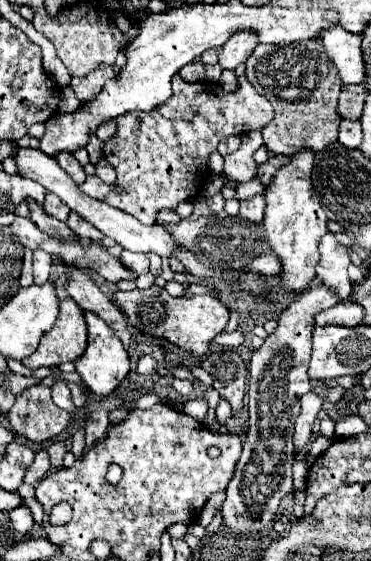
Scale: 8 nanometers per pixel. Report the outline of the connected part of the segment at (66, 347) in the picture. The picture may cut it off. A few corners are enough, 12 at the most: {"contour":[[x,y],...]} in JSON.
{"contour":[[55,282],[61,310],[39,348],[23,360],[29,370],[75,362],[85,352],[83,310]]}

